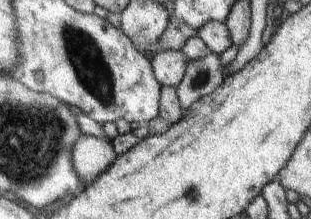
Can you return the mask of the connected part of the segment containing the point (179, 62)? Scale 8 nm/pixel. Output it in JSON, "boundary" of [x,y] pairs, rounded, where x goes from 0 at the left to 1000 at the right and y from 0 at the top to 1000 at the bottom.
{"boundary":[[[531,228],[498,242],[482,283],[505,370],[521,393],[566,402],[588,361],[605,292],[605,260],[588,228]]]}

